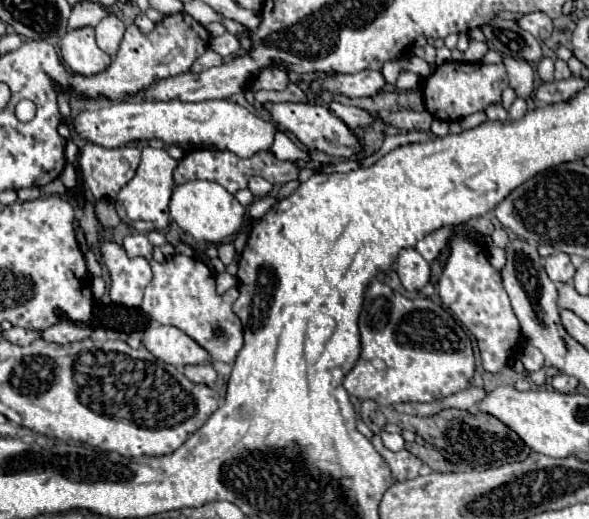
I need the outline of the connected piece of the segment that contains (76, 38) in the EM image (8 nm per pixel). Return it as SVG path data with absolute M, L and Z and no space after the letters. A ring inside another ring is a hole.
M79 27L67 31L61 37L61 57L63 63L79 75L95 75L109 67L111 57L101 51L95 43L95 29L93 27Z

